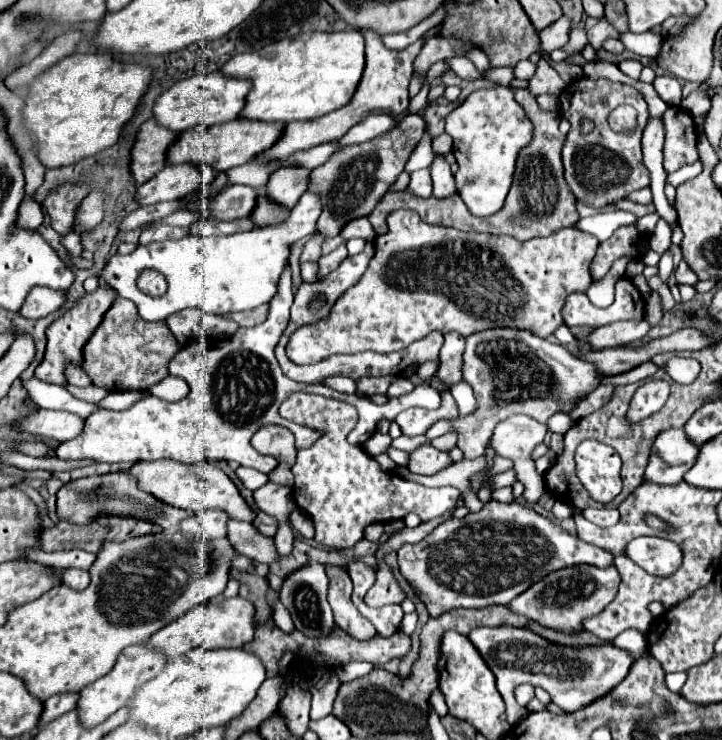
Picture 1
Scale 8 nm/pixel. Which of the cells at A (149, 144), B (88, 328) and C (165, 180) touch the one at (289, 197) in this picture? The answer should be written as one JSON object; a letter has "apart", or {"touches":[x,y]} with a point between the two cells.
{"A":"apart","B":"apart","C":"apart"}

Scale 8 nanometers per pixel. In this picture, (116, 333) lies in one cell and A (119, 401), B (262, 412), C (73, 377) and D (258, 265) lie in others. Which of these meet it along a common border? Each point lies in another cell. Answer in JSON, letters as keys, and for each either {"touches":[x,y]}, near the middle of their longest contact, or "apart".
{"A":{"touches":[129,389]},"B":{"touches":[170,360]},"C":{"touches":[87,375]},"D":{"touches":[137,310]}}

